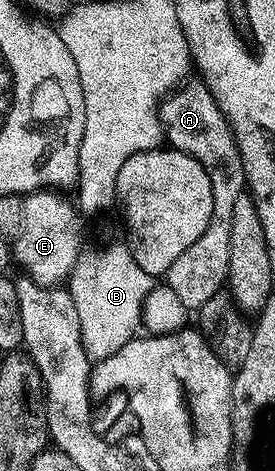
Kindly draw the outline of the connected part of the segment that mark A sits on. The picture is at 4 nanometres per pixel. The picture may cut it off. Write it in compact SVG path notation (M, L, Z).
M188 80L166 94L157 108L166 144L197 159L197 163L205 167L205 175L209 175L209 183L213 187L213 215L209 219L209 227L205 227L205 235L201 235L201 239L197 239L197 243L193 243L189 251L181 251L181 255L177 255L173 262L173 267L169 267L165 274L166 285L179 296L181 303L185 303L188 311L199 310L226 286L231 238L229 227L233 227L233 206L237 195L247 189L247 176L241 163L241 151L237 147L235 132L206 85L202 80L194 80Z

